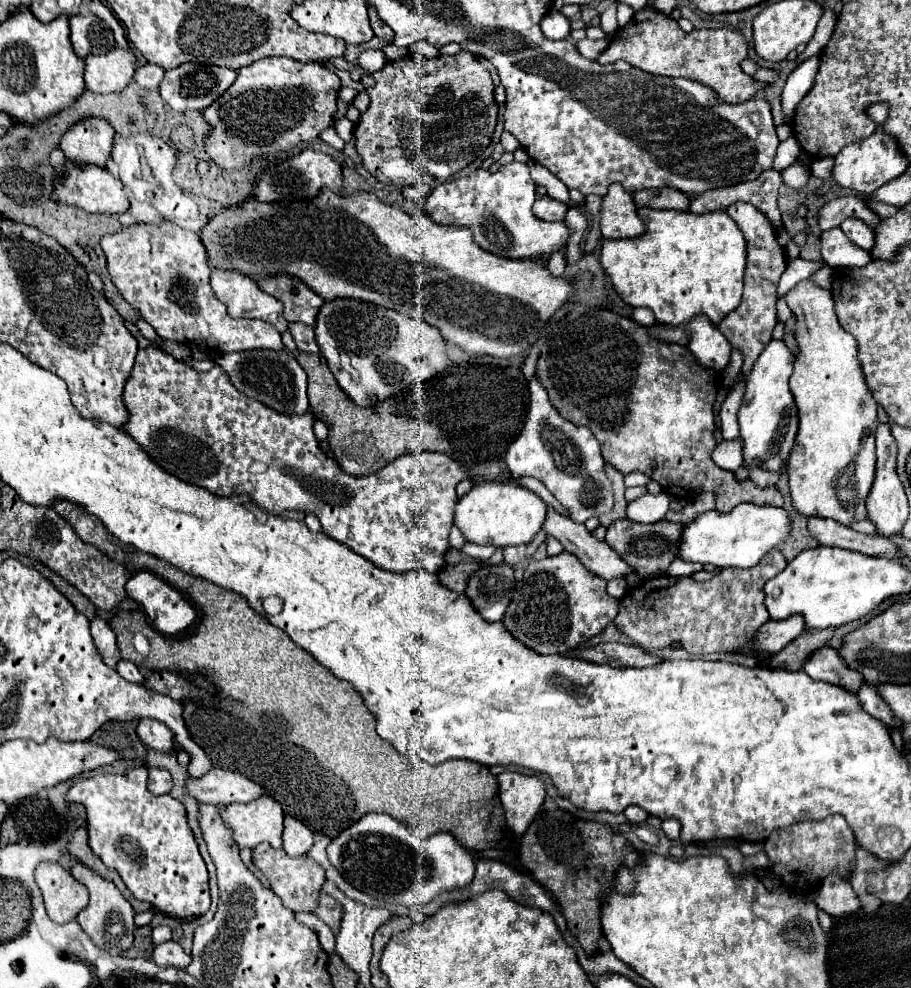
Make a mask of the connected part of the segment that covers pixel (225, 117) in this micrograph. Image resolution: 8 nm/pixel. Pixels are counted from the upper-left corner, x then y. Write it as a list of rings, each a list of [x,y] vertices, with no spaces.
[[[265,58],[251,66],[239,70],[233,86],[215,100],[215,104],[207,106],[201,114],[209,124],[209,132],[205,136],[205,152],[211,162],[221,168],[235,170],[251,166],[253,160],[269,160],[281,154],[293,154],[303,150],[315,142],[325,128],[333,126],[337,114],[337,98],[341,90],[341,80],[335,72],[321,64],[303,64],[291,58]]]

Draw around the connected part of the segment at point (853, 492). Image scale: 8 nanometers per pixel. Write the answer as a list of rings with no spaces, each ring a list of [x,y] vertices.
[[[803,280],[791,288],[785,298],[797,318],[795,336],[799,344],[799,356],[789,380],[799,416],[799,432],[787,462],[793,506],[803,516],[833,518],[843,526],[851,526],[855,520],[867,520],[865,500],[875,480],[875,428],[879,424],[877,402],[865,382],[865,374],[857,358],[855,338],[849,336],[837,322],[831,292],[815,286],[811,280]]]

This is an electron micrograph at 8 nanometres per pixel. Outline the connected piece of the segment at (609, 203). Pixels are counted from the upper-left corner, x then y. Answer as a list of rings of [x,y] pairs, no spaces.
[[[611,184],[607,194],[603,196],[599,210],[599,226],[603,238],[641,236],[645,232],[645,226],[635,210],[637,206],[629,192],[625,192],[619,184]]]

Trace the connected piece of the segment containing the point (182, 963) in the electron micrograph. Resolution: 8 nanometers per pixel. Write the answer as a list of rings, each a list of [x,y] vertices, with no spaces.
[[[175,940],[155,944],[153,946],[153,960],[159,966],[177,966],[177,968],[187,968],[191,964],[191,956],[187,956]]]

